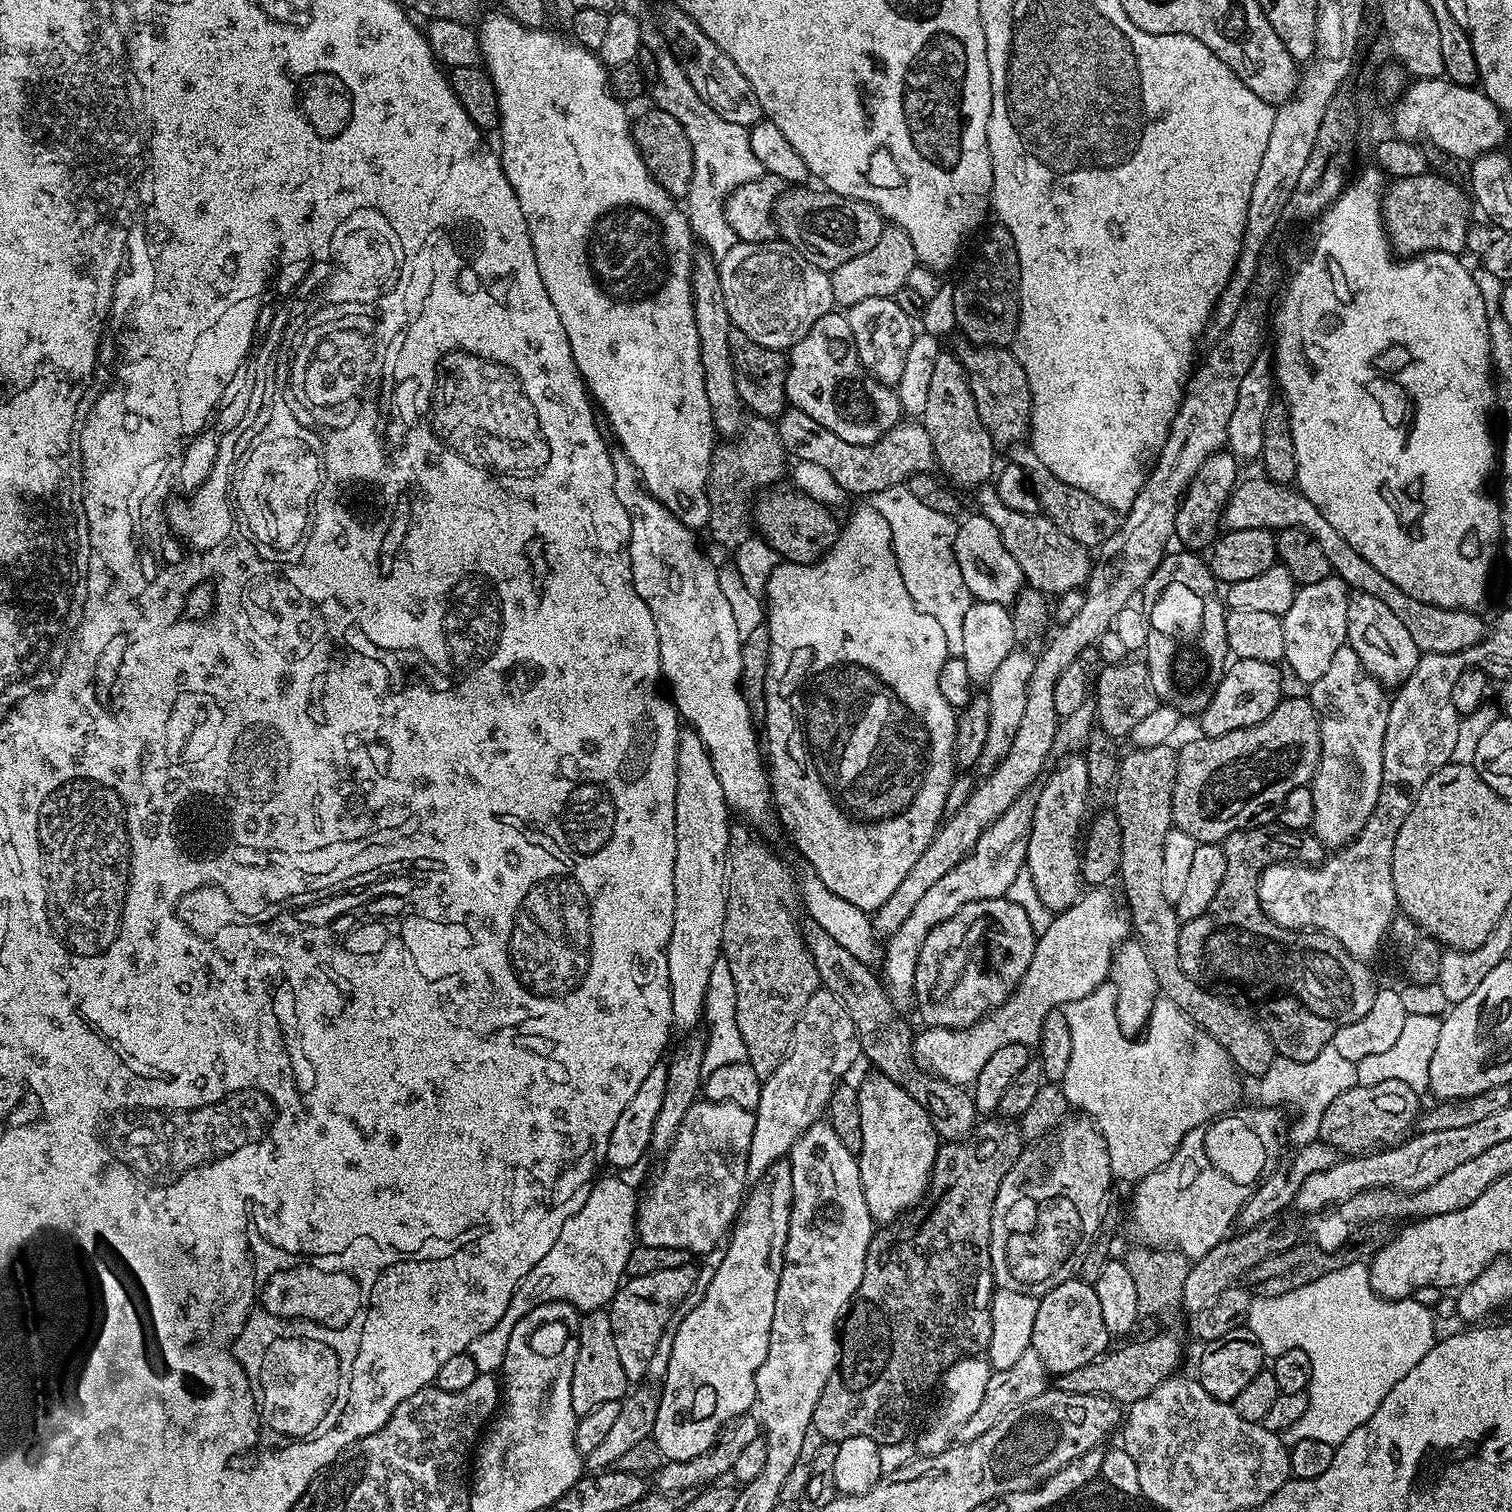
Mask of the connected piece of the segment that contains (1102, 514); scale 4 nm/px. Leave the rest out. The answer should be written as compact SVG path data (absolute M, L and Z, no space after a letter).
M1031 443L1013 444L1010 452L1011 463L1022 468L1028 484L1031 485L1039 504L1039 511L1047 516L1050 522L1054 522L1054 526L1058 526L1062 534L1070 534L1074 542L1083 544L1089 550L1096 550L1117 532L1117 513L1113 512L1110 506L1098 502L1098 498L1086 494L1086 490L1078 490L1078 486L1070 486L1062 482L1062 478L1054 478L1054 474L1050 474L1050 469L1042 463L1042 458L1034 454Z

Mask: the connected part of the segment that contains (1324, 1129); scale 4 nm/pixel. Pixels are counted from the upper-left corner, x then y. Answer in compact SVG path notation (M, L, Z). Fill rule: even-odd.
M1391 1080L1374 1086L1362 1086L1335 1093L1328 1105L1323 1105L1319 1139L1340 1154L1367 1154L1381 1146L1399 1144L1413 1131L1422 1112L1421 1097L1406 1082Z

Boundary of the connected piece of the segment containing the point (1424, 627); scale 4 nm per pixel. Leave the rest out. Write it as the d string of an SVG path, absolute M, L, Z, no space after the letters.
M1267 478L1259 479L1248 480L1245 484L1243 481L1228 497L1228 505L1224 508L1222 521L1225 529L1301 528L1306 530L1316 539L1318 546L1322 546L1326 558L1330 558L1333 573L1345 580L1352 592L1371 594L1374 598L1379 598L1401 620L1402 626L1410 630L1410 638L1414 638L1414 646L1418 646L1421 653L1454 654L1474 646L1483 638L1486 620L1484 624L1483 618L1476 616L1480 614L1466 608L1443 608L1418 602L1418 598L1410 598L1410 594L1406 594L1406 590L1398 590L1398 586L1394 586L1394 582L1390 582L1390 578L1386 578L1382 570L1374 570L1374 566L1370 566L1370 562L1366 562L1366 558L1362 558L1362 554L1358 554L1358 550L1354 550L1354 546L1350 546L1350 542L1346 542L1346 538L1342 538L1342 534L1334 530L1334 526L1330 526L1330 522L1326 522L1322 510L1318 510L1318 506L1314 506L1314 502L1310 502L1310 498L1306 498L1299 488L1276 484Z

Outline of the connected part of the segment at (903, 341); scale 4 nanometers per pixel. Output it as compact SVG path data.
M893 297L866 298L866 302L853 304L846 312L850 330L854 330L854 342L865 368L878 382L895 386L902 378L906 354L914 335L914 320L907 316Z

